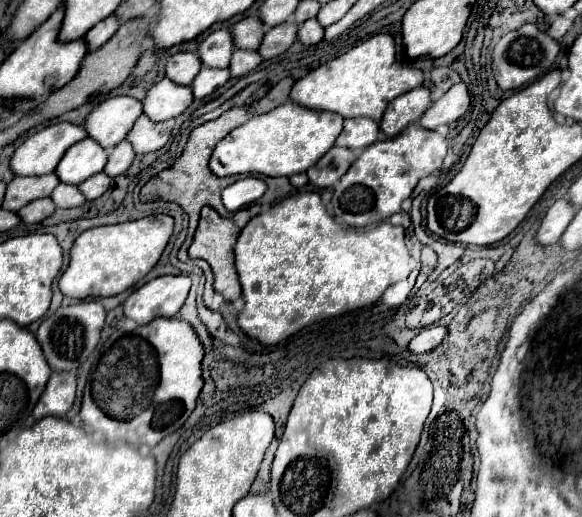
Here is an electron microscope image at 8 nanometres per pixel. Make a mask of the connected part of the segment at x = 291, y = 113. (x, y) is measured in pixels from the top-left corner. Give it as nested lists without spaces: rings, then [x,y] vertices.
[[[294,101],[252,117],[248,123],[228,133],[214,149],[210,169],[218,177],[226,175],[264,175],[264,177],[290,177],[308,171],[332,145],[342,131],[342,117],[332,111],[314,111]]]

